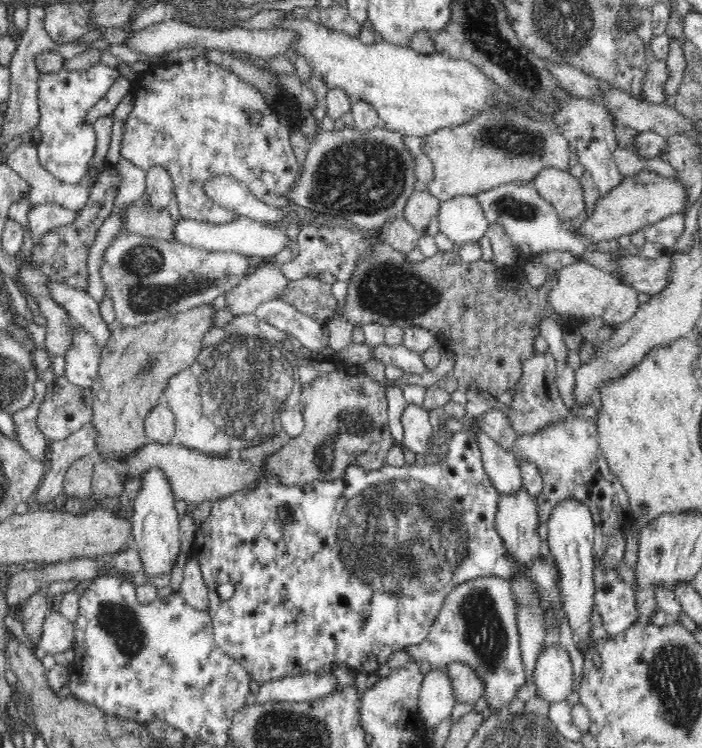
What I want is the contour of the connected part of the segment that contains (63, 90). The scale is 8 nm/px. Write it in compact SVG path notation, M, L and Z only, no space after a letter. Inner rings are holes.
M99 62L93 67L81 70L64 70L61 69L57 74L40 74L38 80L38 111L40 112L40 120L37 128L41 132L40 140L35 142L37 146L37 155L40 159L40 165L56 176L56 178L70 184L79 183L85 173L85 164L92 160L96 144L96 133L94 133L93 125L89 124L84 117L89 108L92 108L98 100L102 100L106 96L106 92L120 78L118 68L111 68Z

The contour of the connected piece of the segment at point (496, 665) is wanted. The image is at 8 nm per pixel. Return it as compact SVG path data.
M496 575L468 579L456 585L444 599L440 612L430 625L424 640L418 644L411 644L405 651L420 664L429 662L431 666L444 666L448 663L466 663L482 677L484 692L481 706L486 714L496 714L502 706L516 698L515 694L520 686L525 684L525 672L521 660L519 634L517 627L517 604L509 586L509 581Z

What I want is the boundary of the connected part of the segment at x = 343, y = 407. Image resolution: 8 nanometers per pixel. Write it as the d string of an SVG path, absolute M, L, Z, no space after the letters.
M362 367L352 370L334 370L301 390L299 407L304 420L304 432L291 438L287 444L264 460L264 480L273 479L278 484L288 486L305 485L314 481L331 482L344 476L347 468L356 465L368 471L377 471L384 466L388 451L394 448L389 421L387 418L386 393L382 386L363 371Z

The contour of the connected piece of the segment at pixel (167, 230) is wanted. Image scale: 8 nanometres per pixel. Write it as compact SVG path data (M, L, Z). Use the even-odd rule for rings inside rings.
M141 202L131 203L125 210L127 232L137 233L145 237L174 241L176 221L168 209L154 209Z

